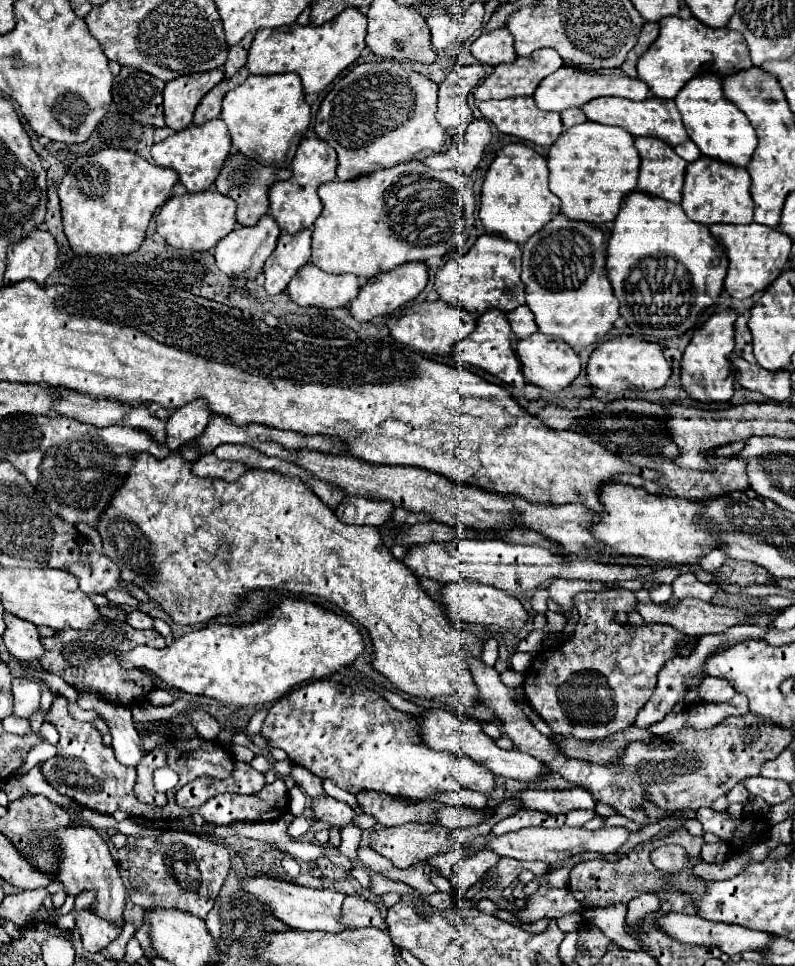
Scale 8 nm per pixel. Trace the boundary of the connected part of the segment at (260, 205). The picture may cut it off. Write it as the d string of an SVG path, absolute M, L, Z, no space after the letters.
M234 151L228 155L224 161L224 167L220 169L220 175L216 177L214 189L222 195L228 195L230 199L236 201L236 219L240 225L256 225L258 219L268 213L270 203L268 203L268 187L276 183L278 179L290 179L292 171L290 169L278 169L278 167L266 167L256 163L254 159L248 159L246 155Z

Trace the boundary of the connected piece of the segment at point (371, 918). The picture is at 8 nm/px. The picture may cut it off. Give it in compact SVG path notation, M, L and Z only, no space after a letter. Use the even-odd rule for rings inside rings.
M360 895L346 897L342 917L344 917L344 923L352 929L368 927L368 925L378 927L378 929L386 929L386 921L382 919L378 905L370 903L368 899L364 899Z

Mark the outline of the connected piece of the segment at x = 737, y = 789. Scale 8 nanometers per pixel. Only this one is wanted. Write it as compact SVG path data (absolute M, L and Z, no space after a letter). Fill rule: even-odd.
M739 782L734 786L732 791L728 791L728 803L746 803L748 801L748 790L742 782Z

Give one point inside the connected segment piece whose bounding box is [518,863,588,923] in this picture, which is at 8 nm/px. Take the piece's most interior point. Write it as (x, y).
(546, 902)

